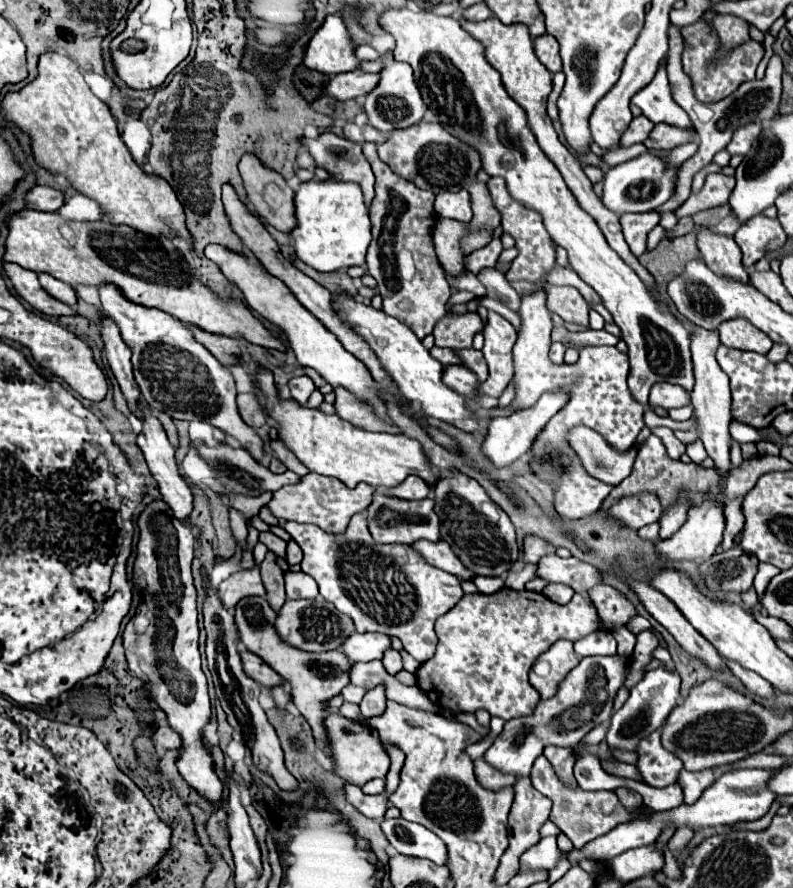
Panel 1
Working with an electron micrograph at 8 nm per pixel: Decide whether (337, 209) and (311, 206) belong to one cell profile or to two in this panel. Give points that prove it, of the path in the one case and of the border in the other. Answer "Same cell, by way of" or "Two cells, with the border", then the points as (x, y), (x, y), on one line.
Same cell, by way of (324, 209)

